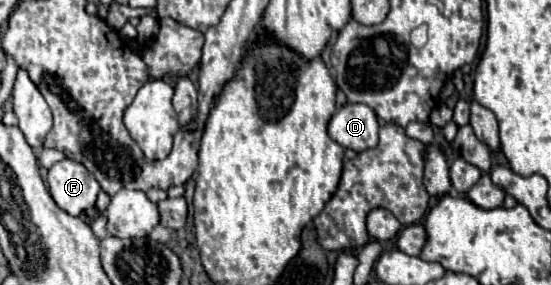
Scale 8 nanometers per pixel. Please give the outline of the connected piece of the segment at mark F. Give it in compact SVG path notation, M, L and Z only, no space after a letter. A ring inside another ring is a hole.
M70 158L56 162L48 170L48 188L54 202L72 216L80 216L92 208L100 192L96 178L80 162Z

